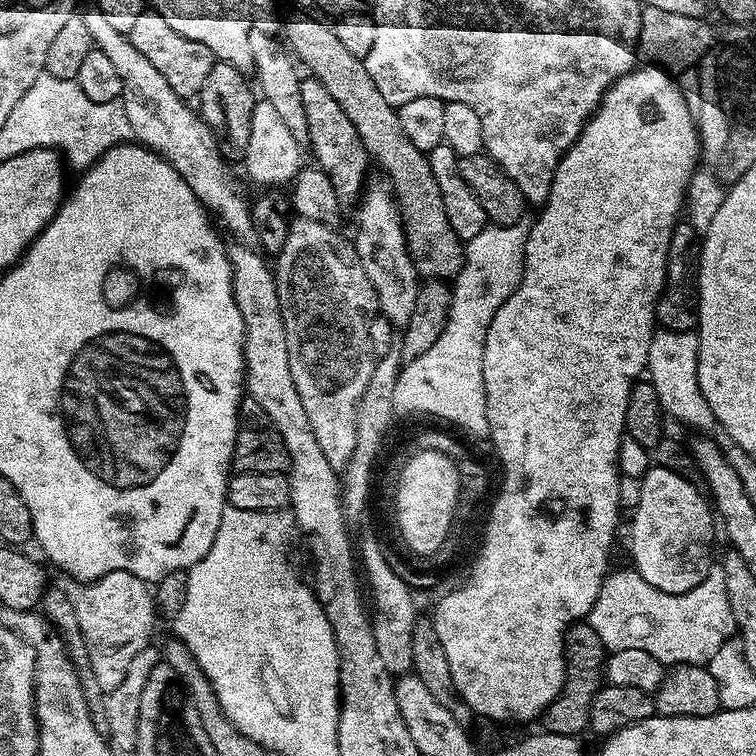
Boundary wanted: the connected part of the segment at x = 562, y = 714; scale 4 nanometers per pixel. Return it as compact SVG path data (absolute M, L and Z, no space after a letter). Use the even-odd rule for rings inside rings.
M577 622L568 630L566 637L566 659L568 673L564 679L564 690L545 710L542 717L543 731L567 736L580 736L588 728L590 718L590 702L594 702L594 694L605 683L604 662L606 649L601 638L587 622Z

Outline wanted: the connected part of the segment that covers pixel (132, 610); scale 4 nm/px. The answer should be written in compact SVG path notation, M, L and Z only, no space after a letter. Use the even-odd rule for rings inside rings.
M114 570L81 588L84 589L80 596L75 597L78 626L86 642L94 678L98 678L98 686L107 693L122 682L138 650L149 647L152 627L158 621L154 592L145 581L136 577L136 573L126 570Z

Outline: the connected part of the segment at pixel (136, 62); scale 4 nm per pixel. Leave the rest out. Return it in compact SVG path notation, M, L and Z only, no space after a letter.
M98 10L85 11L83 18L90 29L93 45L100 48L102 54L110 58L110 62L114 62L114 67L118 69L118 78L122 78L122 94L119 103L124 105L126 122L130 122L133 137L151 152L156 152L163 160L169 160L174 170L182 174L186 186L194 190L194 194L200 199L205 209L240 239L237 241L255 241L249 197L246 198L240 193L240 188L236 185L231 170L228 169L231 167L220 155L214 134L210 126L206 126L199 111L193 105L191 108L188 105L191 103L185 97L174 94L174 90L170 90L170 82L166 82L166 78L162 78L162 74L158 74L154 66L150 66L150 61L142 58L138 50L134 50L125 33L114 30L114 26L110 26L106 14Z

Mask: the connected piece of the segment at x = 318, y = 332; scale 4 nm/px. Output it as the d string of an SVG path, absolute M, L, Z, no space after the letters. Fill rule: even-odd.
M293 219L288 226L286 234L286 246L274 257L274 275L276 277L276 293L278 294L278 306L282 310L282 326L286 330L286 354L290 358L290 378L294 378L294 386L298 390L298 398L302 398L302 407L306 410L306 418L310 418L310 430L314 430L314 438L318 438L318 446L322 446L322 454L326 454L326 462L337 470L344 469L350 462L350 454L354 454L354 442L356 441L356 419L360 409L362 394L366 394L366 386L370 383L370 374L374 374L376 360L372 351L370 334L370 322L377 315L376 291L368 281L366 270L362 270L362 262L356 253L355 243L336 233L335 227L323 224L317 220Z

